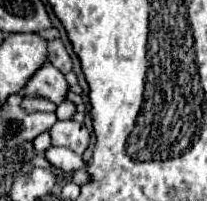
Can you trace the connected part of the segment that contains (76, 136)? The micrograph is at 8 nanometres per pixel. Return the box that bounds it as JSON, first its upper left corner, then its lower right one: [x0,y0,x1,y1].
[51,121,89,155]

